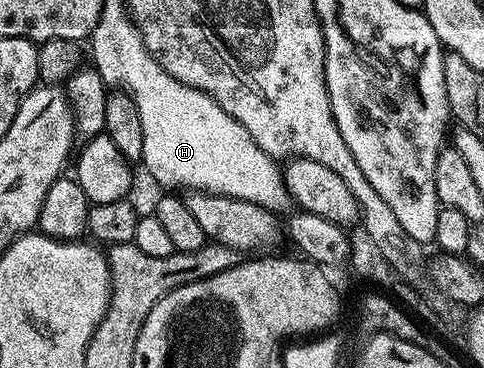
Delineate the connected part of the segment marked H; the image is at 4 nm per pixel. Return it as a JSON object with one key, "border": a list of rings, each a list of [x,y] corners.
{"border":[[[136,51],[136,57],[130,59],[128,67],[122,67],[120,81],[126,84],[123,85],[125,92],[136,103],[136,111],[140,111],[140,127],[144,127],[141,164],[146,165],[147,171],[166,188],[163,190],[215,193],[220,197],[251,201],[279,215],[289,214],[292,194],[279,162],[269,157],[252,139],[252,135],[248,135],[248,131],[244,131],[244,127],[240,127],[240,123],[236,123],[236,119],[224,112],[207,93],[172,79],[172,75],[168,75],[158,61],[150,65],[151,59],[148,55],[142,57],[142,52]]]}

